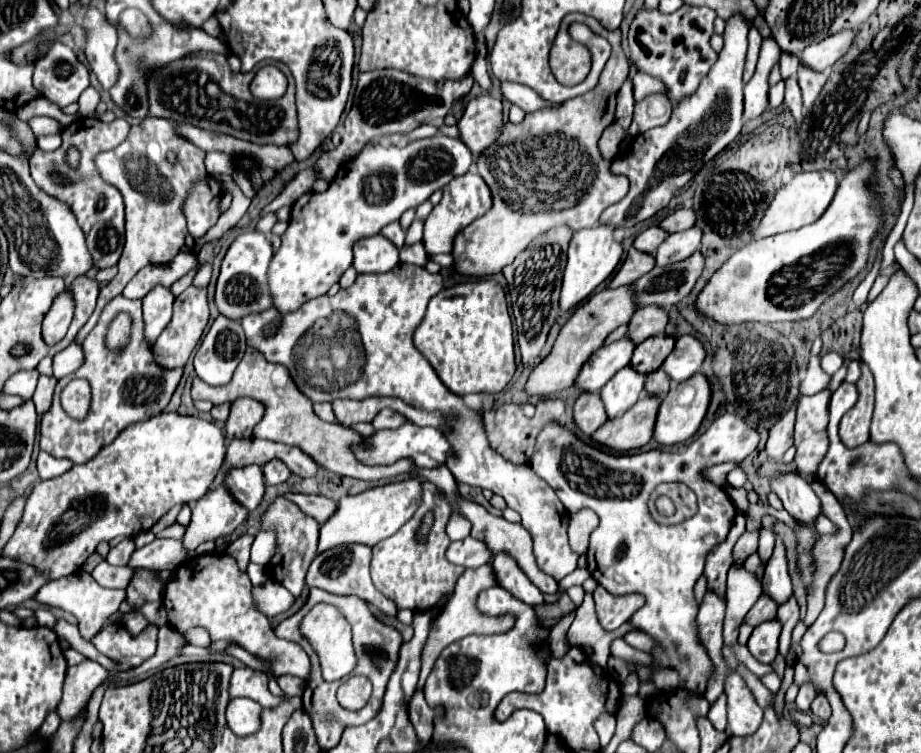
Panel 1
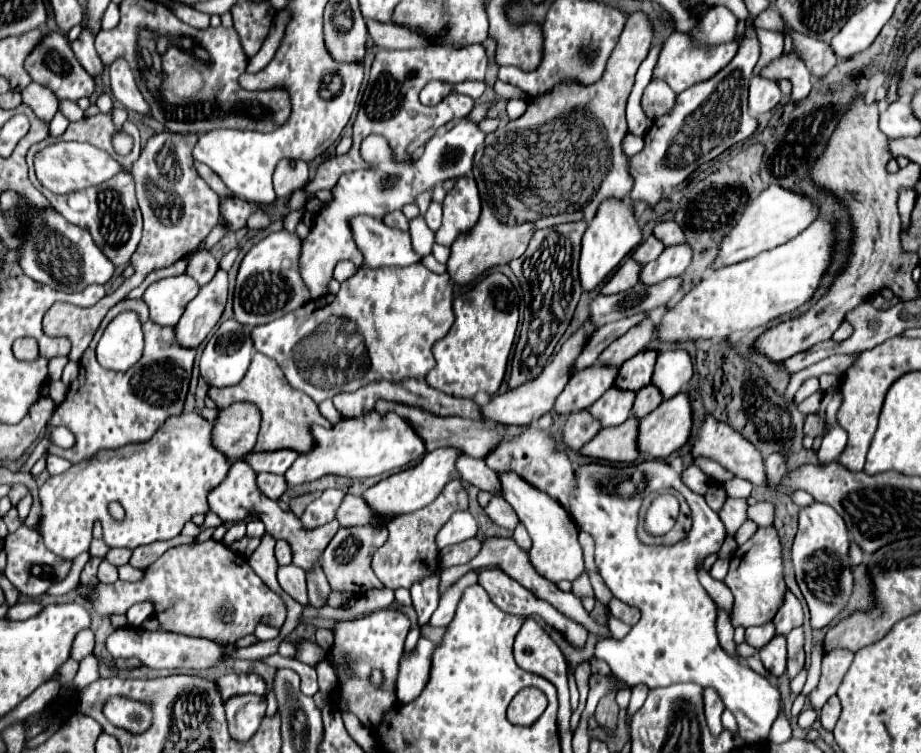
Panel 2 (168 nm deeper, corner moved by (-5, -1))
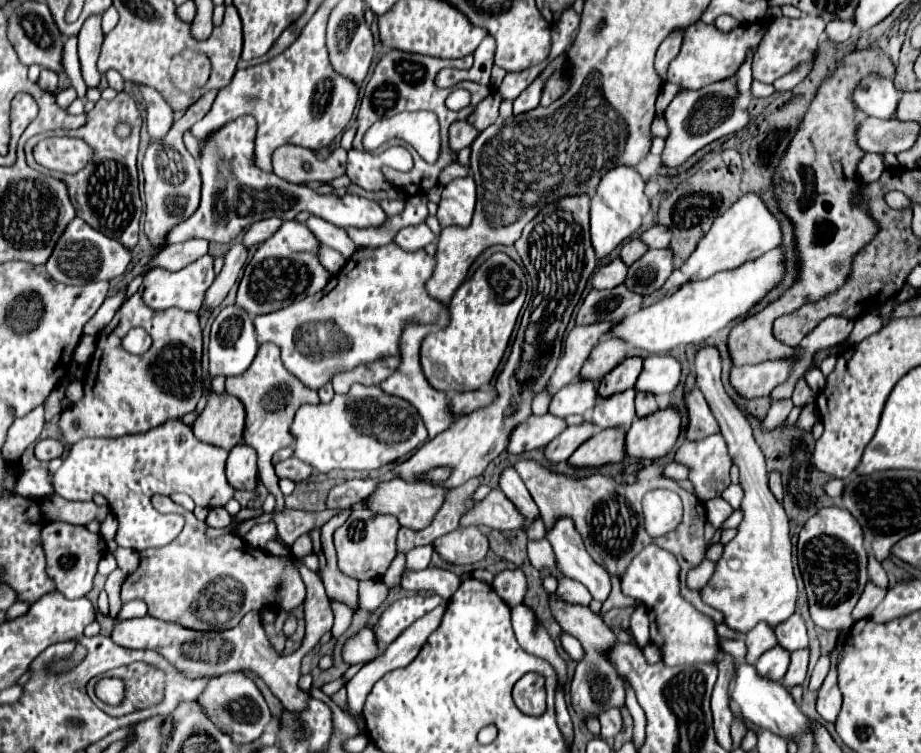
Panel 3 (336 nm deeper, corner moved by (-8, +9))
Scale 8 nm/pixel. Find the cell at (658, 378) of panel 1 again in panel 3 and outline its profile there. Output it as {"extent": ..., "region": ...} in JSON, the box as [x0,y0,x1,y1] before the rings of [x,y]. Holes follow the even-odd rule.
{"extent":[636,393,658,417],"region":[[[636,393],[636,415],[638,417],[646,417],[648,413],[656,413],[658,405],[656,405],[656,397],[652,393]]]}

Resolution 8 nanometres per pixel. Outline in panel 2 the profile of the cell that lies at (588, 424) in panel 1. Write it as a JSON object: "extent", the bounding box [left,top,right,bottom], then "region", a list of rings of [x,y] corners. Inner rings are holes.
{"extent":[563,409,601,451],"region":[[[581,409],[581,413],[569,415],[565,429],[563,429],[563,441],[569,449],[579,451],[599,431],[601,431],[601,423],[593,421],[593,415],[589,413],[589,409]]]}

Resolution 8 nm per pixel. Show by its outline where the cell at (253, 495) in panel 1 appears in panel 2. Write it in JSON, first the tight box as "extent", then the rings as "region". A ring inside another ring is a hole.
{"extent":[257,473,287,499],"region":[[[257,473],[257,489],[265,493],[269,499],[279,499],[283,491],[287,489],[287,483],[283,475],[273,475],[273,473]]]}

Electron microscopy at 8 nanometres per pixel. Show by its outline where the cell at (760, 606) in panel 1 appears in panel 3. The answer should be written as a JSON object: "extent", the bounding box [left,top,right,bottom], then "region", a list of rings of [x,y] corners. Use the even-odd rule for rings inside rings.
{"extent":[746,623,776,665],"region":[[[758,623],[750,633],[746,633],[746,663],[754,665],[760,655],[764,655],[768,649],[776,647],[776,635],[766,623]]]}

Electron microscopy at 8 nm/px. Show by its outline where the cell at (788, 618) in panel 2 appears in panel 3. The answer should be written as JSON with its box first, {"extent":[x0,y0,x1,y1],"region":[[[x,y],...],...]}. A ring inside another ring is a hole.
{"extent":[774,613,808,653],"region":[[[794,613],[794,615],[792,615],[788,621],[784,621],[782,625],[778,625],[774,633],[776,633],[778,645],[784,647],[788,653],[808,647],[806,625],[804,625],[804,621],[802,621],[802,617],[800,617],[798,613]]]}

